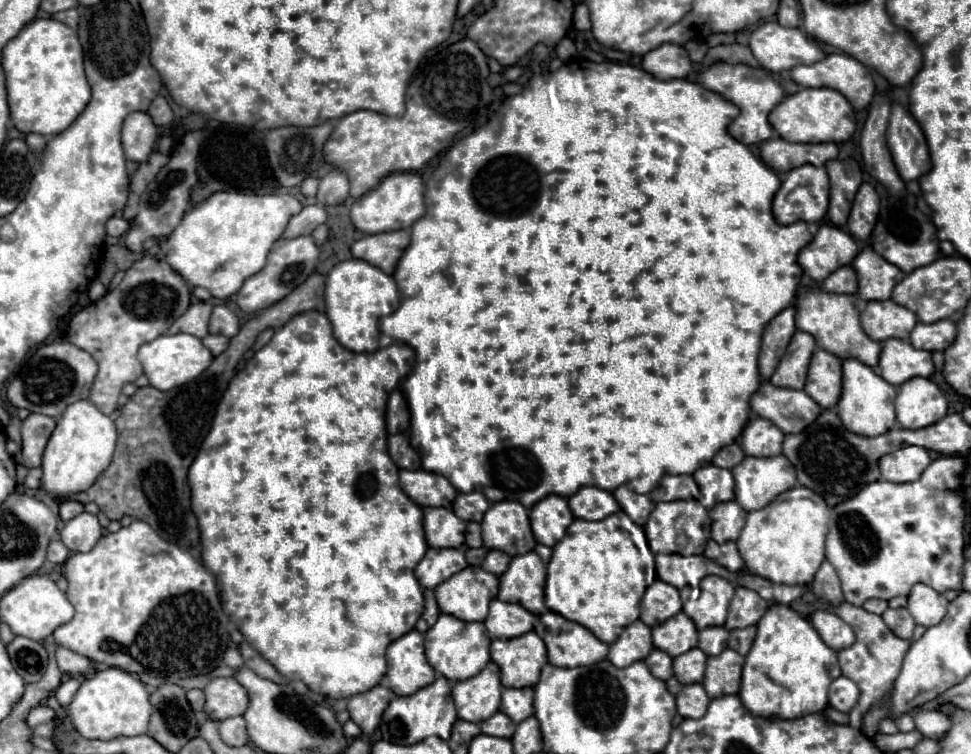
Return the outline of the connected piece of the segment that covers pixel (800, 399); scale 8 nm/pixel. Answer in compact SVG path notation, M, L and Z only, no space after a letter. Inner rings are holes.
M772 383L760 385L750 399L750 407L756 415L770 419L786 435L804 431L822 413L822 407L804 391L780 389Z

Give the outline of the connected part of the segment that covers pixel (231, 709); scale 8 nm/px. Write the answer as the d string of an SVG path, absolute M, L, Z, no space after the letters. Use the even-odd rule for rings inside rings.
M216 677L204 687L206 695L206 713L216 721L244 715L250 697L248 691L234 677Z

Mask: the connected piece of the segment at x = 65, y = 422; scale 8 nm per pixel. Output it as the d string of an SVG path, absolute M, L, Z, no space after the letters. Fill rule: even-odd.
M88 399L72 403L58 419L56 429L44 449L40 487L54 499L62 499L62 495L76 495L78 491L86 491L110 465L116 441L118 441L118 433L114 421L108 415L98 411L98 407L94 407Z

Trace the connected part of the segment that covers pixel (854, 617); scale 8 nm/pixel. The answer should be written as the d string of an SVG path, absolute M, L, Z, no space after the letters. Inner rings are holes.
M842 603L840 607L834 609L834 613L838 613L856 631L854 645L850 649L838 651L838 661L840 661L840 667L842 667L842 675L852 679L860 687L860 701L850 713L850 725L858 729L866 709L872 707L882 697L886 697L888 691L892 689L894 679L900 673L904 655L910 649L912 641L910 639L898 639L898 635L894 635L890 631L890 627L886 627L886 623L884 623L884 619L880 615L868 613L862 607L854 607L850 603Z

